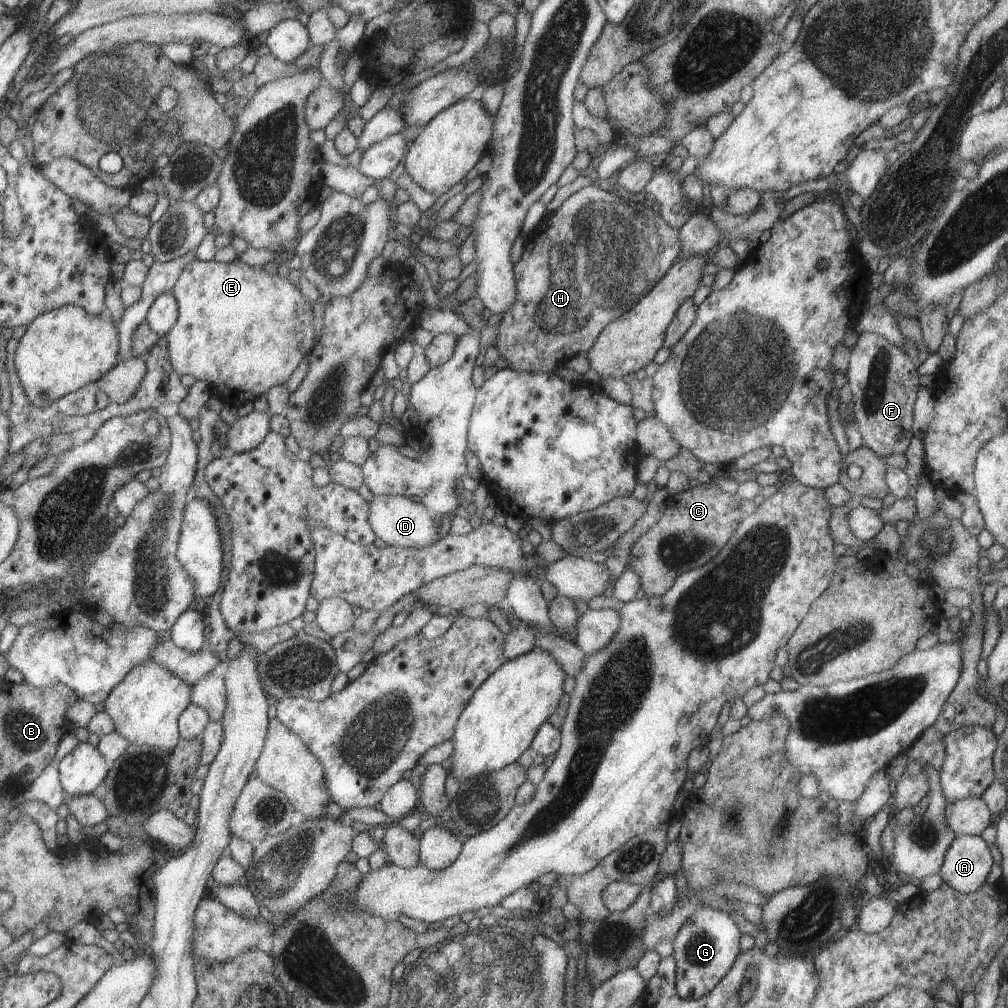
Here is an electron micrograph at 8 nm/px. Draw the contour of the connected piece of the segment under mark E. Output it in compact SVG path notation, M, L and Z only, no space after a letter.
M196 259L190 264L187 264L186 268L183 268L171 293L178 307L178 318L171 330L164 335L167 342L166 346L170 364L177 375L183 376L189 374L194 377L196 381L211 384L211 386L217 388L223 396L225 396L225 394L233 394L239 402L245 403L245 400L246 402L250 400L255 401L261 394L264 394L273 386L284 384L293 370L297 368L302 358L310 353L313 348L313 328L311 325L311 310L313 304L305 301L300 294L300 290L296 286L293 286L287 278L279 278L277 274L272 276L265 272L262 267L263 266L258 265L247 266L235 261L230 264L223 264L217 263L213 259L211 261L199 261Z

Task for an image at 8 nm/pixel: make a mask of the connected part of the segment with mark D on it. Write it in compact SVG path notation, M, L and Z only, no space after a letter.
M373 495L368 502L367 523L375 537L386 545L421 549L438 540L437 526L427 510L416 500L398 495Z

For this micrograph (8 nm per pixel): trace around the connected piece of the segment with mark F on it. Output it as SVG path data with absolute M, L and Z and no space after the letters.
M867 332L858 335L848 359L846 377L862 447L881 458L903 455L913 437L912 409L924 380L917 374L916 361L909 359L885 338Z

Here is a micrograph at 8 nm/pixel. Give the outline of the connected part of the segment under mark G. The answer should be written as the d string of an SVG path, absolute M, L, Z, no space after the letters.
M705 905L698 907L683 922L672 940L677 996L682 1000L696 1000L709 993L727 974L740 953L741 936L729 913Z

